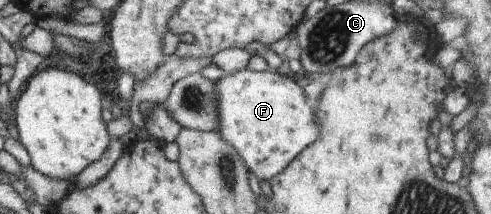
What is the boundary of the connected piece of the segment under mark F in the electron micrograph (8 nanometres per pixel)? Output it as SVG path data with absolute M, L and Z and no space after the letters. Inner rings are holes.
M240 69L235 73L227 73L215 80L215 100L217 100L217 132L245 162L245 167L252 172L258 182L273 182L273 178L281 174L281 170L307 146L317 138L315 126L315 102L310 101L303 93L302 82L294 82L291 75L279 76L269 70Z

